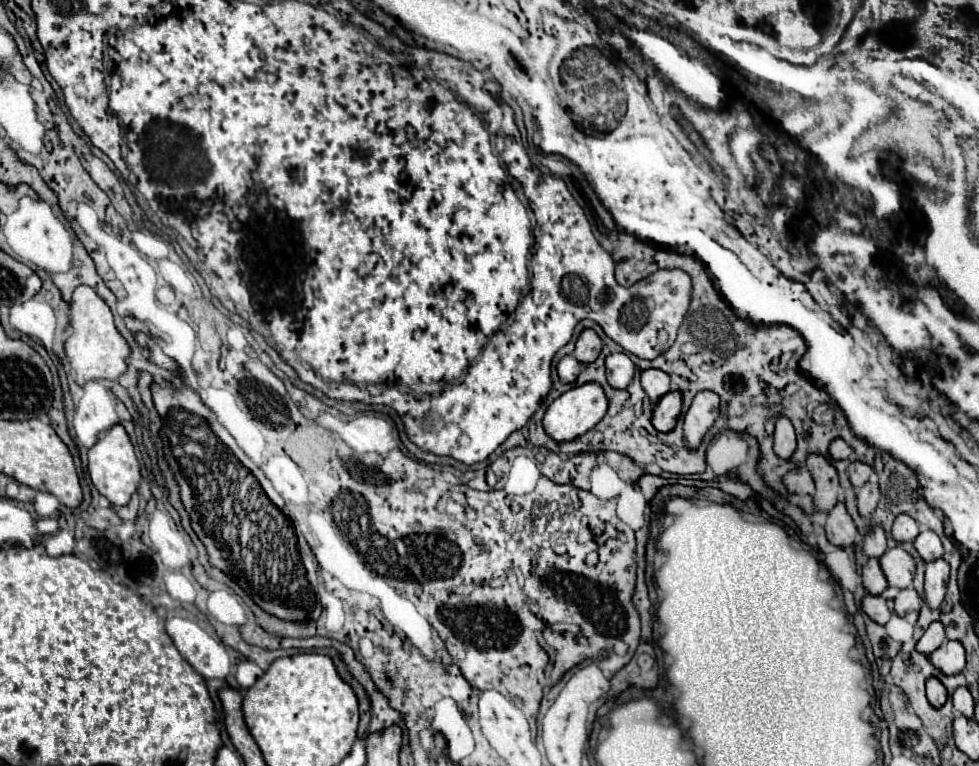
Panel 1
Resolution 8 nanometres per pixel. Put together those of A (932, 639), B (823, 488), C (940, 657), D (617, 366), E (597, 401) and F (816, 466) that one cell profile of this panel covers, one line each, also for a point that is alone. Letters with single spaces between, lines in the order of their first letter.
A
B F
C
D
E

